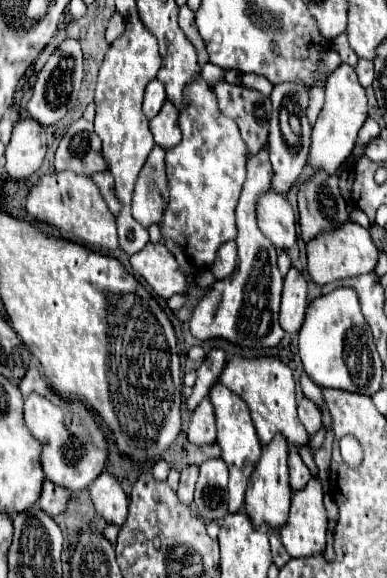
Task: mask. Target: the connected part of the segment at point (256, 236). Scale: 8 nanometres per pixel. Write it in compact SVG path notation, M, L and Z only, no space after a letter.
M260 149L256 155L250 155L246 165L246 183L242 187L242 195L236 207L238 269L230 281L224 279L216 283L216 289L220 293L220 305L216 315L214 315L214 287L198 303L190 319L190 331L200 341L222 337L246 347L274 347L284 337L284 331L278 325L282 277L276 269L276 249L264 237L256 221L258 199L260 195L272 189L272 179L274 179L274 171L268 161L268 149Z

